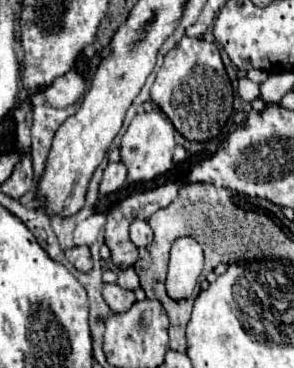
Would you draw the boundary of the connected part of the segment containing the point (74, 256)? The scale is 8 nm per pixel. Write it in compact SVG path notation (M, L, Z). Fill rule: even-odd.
M73 246L69 250L65 250L65 256L67 260L79 270L79 272L87 272L91 270L93 262L91 262L91 252L87 246Z

